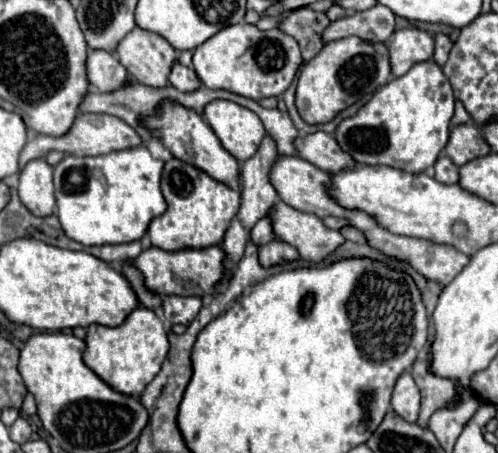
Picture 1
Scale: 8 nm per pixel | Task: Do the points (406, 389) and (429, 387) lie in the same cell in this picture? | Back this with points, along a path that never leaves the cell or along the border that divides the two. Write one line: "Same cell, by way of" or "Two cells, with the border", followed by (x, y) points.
Two cells, with the border (410, 370), (412, 378), (414, 378), (415, 383), (418, 385), (421, 396), (419, 418), (417, 419), (417, 423)

